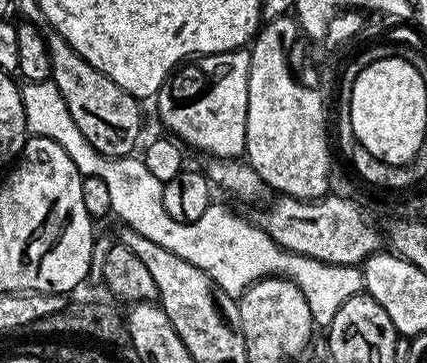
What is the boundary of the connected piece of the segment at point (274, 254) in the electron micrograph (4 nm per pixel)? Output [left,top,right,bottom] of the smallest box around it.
[20,80,364,328]

